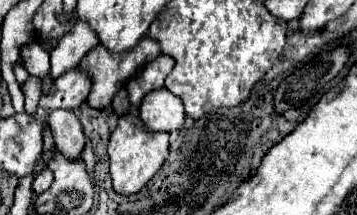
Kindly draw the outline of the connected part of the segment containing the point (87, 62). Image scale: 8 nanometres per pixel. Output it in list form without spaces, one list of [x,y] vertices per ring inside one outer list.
[[[148,36],[138,44],[138,48],[134,48],[134,50],[130,50],[130,52],[124,52],[124,54],[110,54],[110,52],[106,52],[106,48],[104,48],[102,44],[98,44],[98,46],[96,46],[90,54],[86,54],[86,56],[82,58],[82,62],[78,64],[78,70],[84,70],[84,72],[90,76],[90,80],[92,80],[92,90],[90,90],[86,102],[88,102],[92,108],[96,108],[96,110],[108,108],[108,106],[112,104],[112,98],[116,96],[116,92],[126,84],[126,80],[130,80],[130,78],[138,72],[140,64],[144,66],[146,62],[154,60],[158,54],[160,54],[160,46],[158,46],[154,40],[150,40]]]

